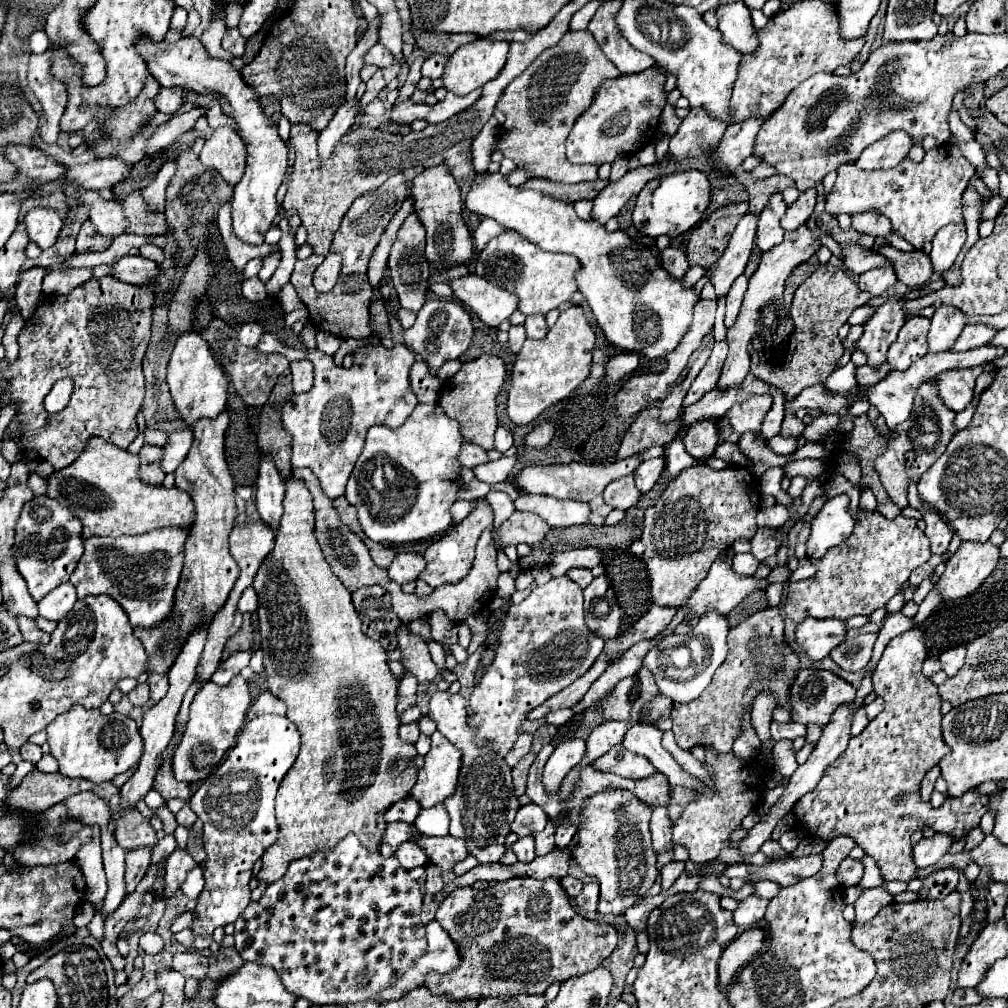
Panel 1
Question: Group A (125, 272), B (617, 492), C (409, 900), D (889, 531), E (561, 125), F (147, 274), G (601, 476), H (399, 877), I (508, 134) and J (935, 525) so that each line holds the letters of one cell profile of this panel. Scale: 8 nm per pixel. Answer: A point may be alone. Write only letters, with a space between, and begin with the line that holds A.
A F
B
C H
D
E I
G
J

